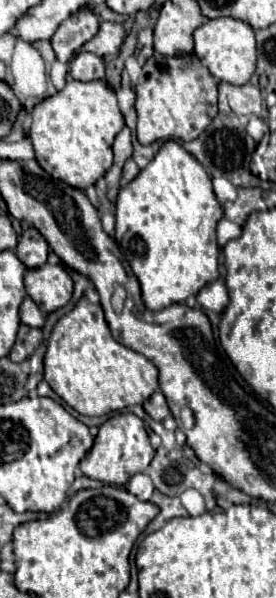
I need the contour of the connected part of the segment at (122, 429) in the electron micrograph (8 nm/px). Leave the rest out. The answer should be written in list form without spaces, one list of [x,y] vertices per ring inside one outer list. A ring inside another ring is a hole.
[[[119,413],[111,419],[107,419],[99,427],[95,445],[81,459],[79,467],[81,467],[83,475],[87,475],[89,479],[109,483],[109,485],[125,485],[135,473],[143,473],[149,467],[153,455],[155,455],[155,451],[149,443],[149,435],[143,427],[143,421],[133,413]]]

